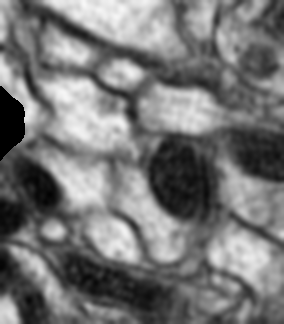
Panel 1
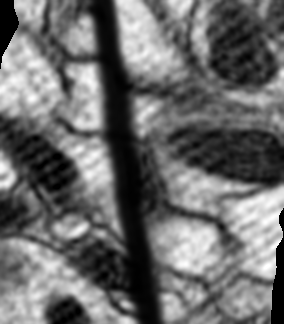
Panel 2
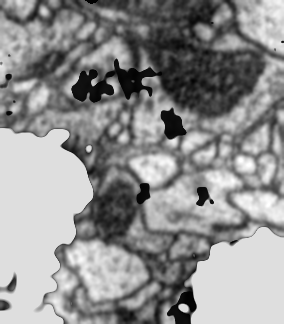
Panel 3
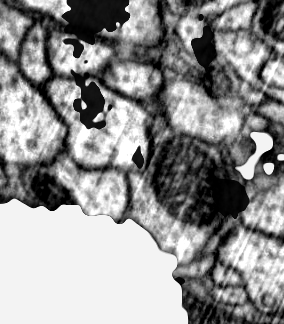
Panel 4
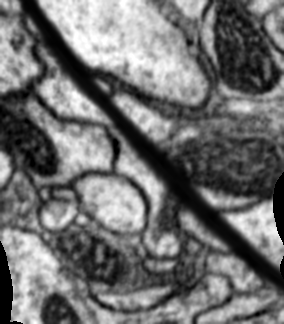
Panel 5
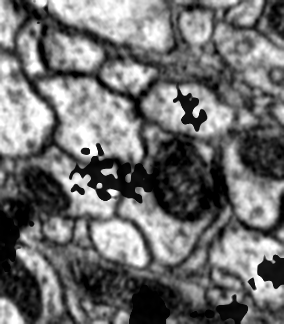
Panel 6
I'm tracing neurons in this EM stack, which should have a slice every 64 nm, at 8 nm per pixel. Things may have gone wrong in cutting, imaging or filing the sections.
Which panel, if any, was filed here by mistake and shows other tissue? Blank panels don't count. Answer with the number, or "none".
3

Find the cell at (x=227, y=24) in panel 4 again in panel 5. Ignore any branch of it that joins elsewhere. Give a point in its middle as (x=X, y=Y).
(x=262, y=3)

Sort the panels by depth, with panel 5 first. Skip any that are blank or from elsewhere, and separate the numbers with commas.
5, 2, 1, 6, 4

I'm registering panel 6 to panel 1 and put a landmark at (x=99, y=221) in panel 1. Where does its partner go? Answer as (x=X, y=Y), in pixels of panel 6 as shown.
(x=99, y=221)

